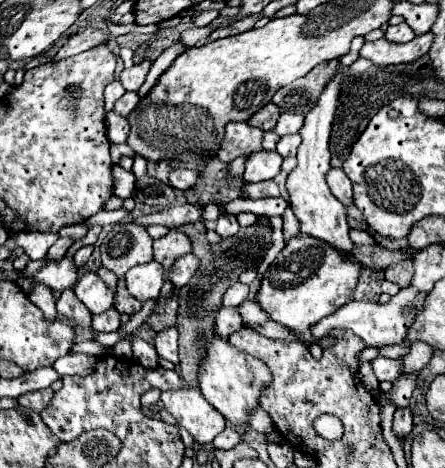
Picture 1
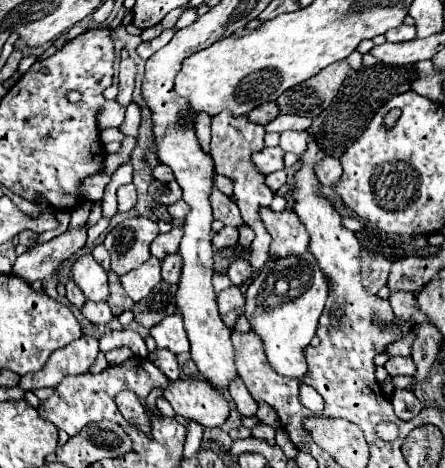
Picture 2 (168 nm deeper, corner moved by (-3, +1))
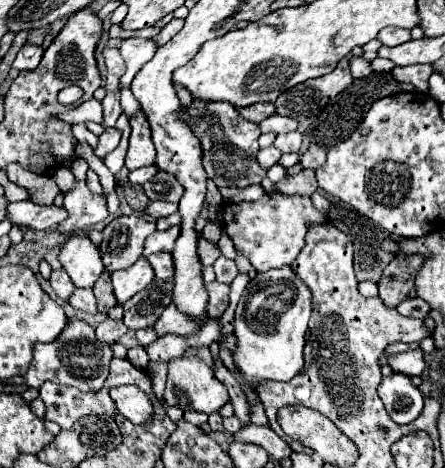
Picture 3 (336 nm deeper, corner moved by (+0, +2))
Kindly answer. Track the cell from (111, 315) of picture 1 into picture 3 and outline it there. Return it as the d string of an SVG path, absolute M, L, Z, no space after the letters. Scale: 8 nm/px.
M76 288L68 302L72 304L74 310L88 312L88 314L98 314L98 310L96 310L96 296L94 296L94 292L90 288Z

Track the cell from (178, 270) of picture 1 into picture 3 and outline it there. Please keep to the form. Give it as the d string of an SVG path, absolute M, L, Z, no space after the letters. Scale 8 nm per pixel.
M168 252L152 254L152 256L148 256L148 262L152 264L158 280L170 280L174 276L174 264L172 264L172 256Z

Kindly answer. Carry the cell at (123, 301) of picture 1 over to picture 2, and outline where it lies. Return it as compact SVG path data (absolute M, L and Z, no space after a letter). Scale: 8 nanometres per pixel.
M109 271L109 297L107 297L107 303L109 303L115 317L119 317L123 311L127 311L127 309L131 309L135 305L125 295L125 291L123 291L123 287L119 283L119 277L113 271Z

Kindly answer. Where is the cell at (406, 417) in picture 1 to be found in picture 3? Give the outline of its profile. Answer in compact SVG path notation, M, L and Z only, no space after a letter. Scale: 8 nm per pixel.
M392 374L390 378L384 378L378 394L386 406L386 412L396 424L410 424L422 410L424 398L404 374Z

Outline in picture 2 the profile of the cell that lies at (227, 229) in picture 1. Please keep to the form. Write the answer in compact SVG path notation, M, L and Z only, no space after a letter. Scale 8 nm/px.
M223 227L213 237L213 249L219 251L219 249L225 249L225 247L235 247L237 245L237 237L239 237L239 233L237 233L235 227Z

